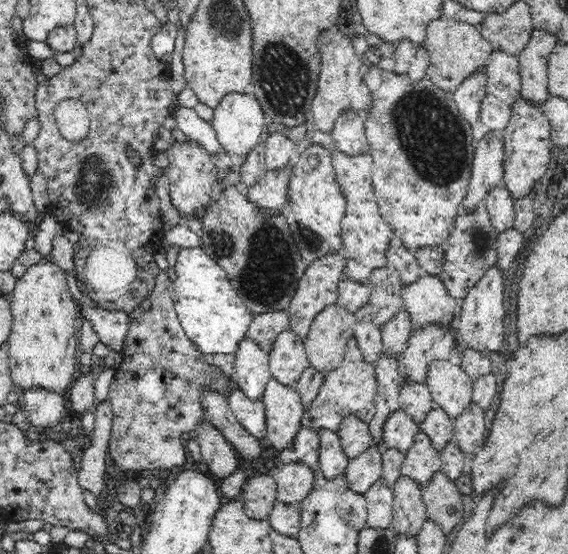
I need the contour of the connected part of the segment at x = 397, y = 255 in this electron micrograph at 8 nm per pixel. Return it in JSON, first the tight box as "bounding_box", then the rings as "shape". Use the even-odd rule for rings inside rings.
{"bounding_box":[386,238,425,286],"shape":[[[395,238],[389,242],[386,259],[389,266],[399,273],[404,286],[413,284],[419,276],[425,274],[425,269],[418,263],[414,251],[409,250],[401,241]]]}

